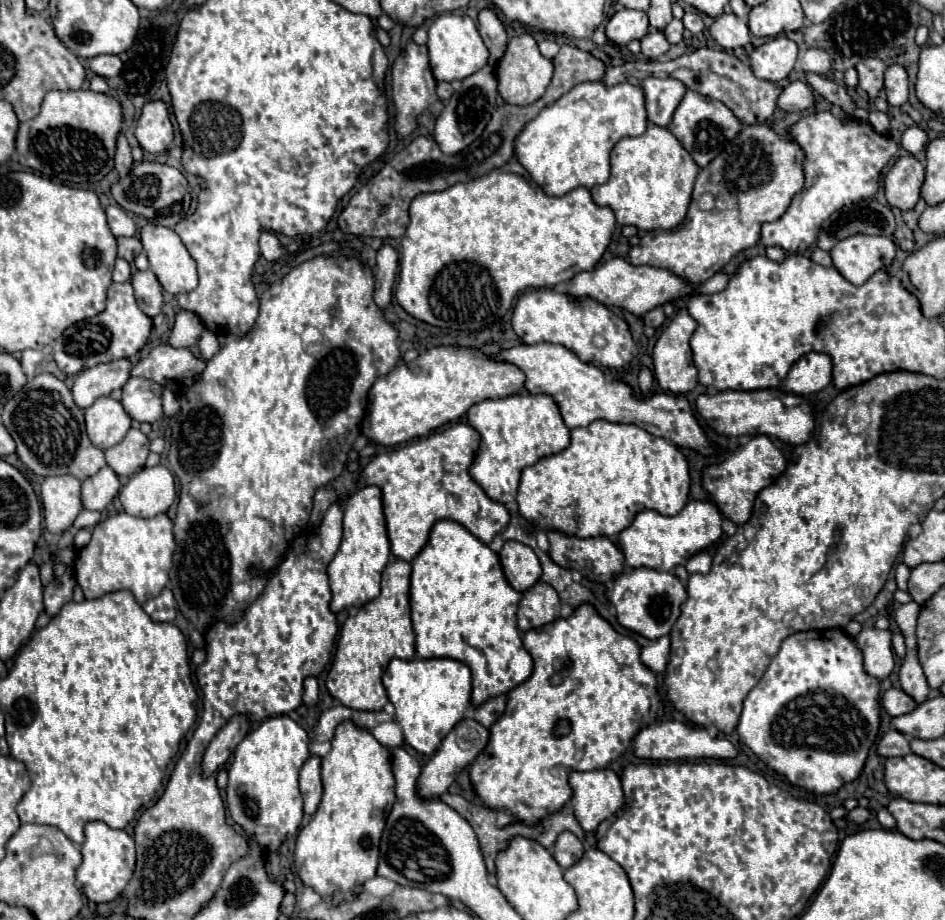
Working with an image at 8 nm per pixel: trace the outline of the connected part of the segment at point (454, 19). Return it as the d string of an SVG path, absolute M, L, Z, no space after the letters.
M439 14L433 20L433 24L429 26L427 48L429 48L433 76L439 82L465 80L467 76L475 74L479 68L483 68L489 58L489 50L477 32L477 24L469 16L459 16L459 14Z

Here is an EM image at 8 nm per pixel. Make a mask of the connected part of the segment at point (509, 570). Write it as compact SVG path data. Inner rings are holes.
M505 542L503 550L499 552L499 558L507 582L517 592L529 590L541 578L539 558L529 546L521 542Z

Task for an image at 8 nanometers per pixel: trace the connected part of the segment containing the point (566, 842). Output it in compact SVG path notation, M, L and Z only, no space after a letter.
M561 832L553 846L553 858L559 862L561 868L569 868L569 866L577 864L581 860L583 852L585 852L583 844L571 832Z

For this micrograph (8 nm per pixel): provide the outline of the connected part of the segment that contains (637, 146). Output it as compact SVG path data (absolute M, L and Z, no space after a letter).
M649 126L641 136L635 138L621 138L613 150L611 150L611 176L605 184L597 184L591 188L591 196L595 204L609 206L615 212L615 218L621 226L637 226L639 230L673 230L677 228L687 214L693 184L697 178L699 166L691 160L687 152L683 152L683 146L667 128L661 126Z

